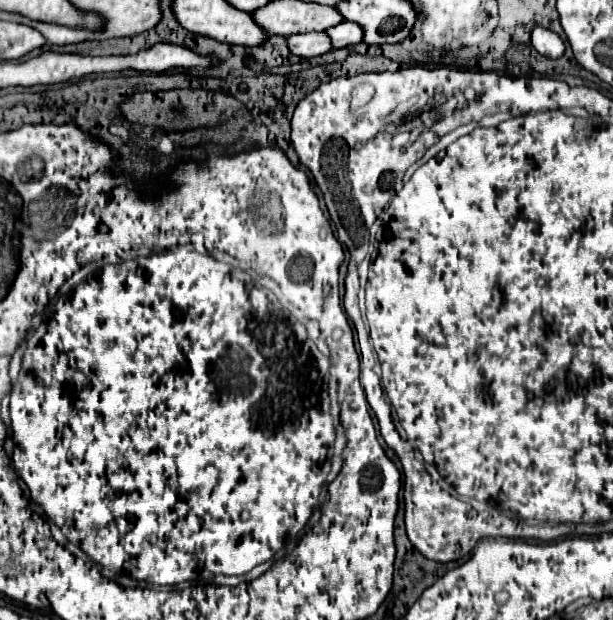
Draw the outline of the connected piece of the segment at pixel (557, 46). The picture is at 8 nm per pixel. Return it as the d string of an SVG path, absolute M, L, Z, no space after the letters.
M536 27L532 31L532 45L540 55L548 59L558 59L564 55L564 41L554 31L544 27Z

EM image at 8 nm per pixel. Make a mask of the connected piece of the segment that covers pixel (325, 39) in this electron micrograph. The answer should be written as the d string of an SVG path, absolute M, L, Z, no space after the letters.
M326 31L292 35L288 39L288 47L298 57L318 57L318 55L332 51L332 43L330 43L330 37Z

